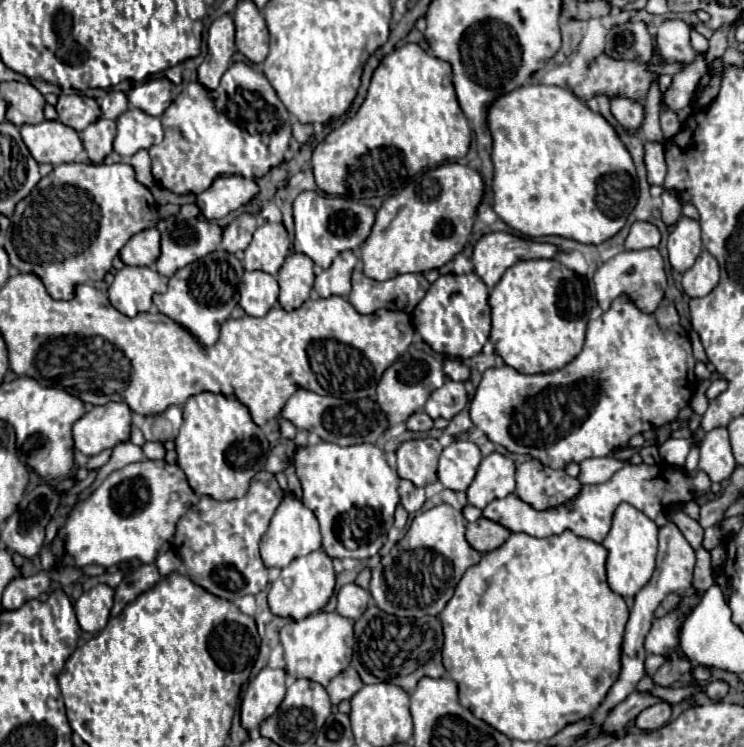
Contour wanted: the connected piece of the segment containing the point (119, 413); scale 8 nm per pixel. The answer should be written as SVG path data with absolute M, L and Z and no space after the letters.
M107 403L103 407L93 407L81 419L73 423L73 441L75 449L81 451L85 457L99 455L105 449L113 449L117 443L129 439L131 427L131 409L125 403Z

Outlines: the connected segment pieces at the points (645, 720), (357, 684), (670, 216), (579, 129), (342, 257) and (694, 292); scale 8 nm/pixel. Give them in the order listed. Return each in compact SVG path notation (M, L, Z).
M657 703L653 707L647 707L643 709L637 719L635 719L635 725L643 731L655 731L659 727L663 727L671 717L671 705L669 703Z
M347 667L347 671L343 671L343 675L337 675L327 685L327 693L331 697L331 703L339 705L343 699L351 699L361 687L363 687L363 681L359 679L357 671L353 667Z
M665 189L663 195L663 207L661 207L661 215L663 215L663 221L665 225L671 225L675 223L679 217L681 217L681 203L679 203L679 195L677 191L673 189Z
M523 85L507 95L501 95L491 107L489 107L489 129L493 135L493 165L495 165L495 177L493 177L493 209L495 213L515 231L529 235L529 237L543 237L543 235L559 235L567 239L575 239L579 243L593 243L599 245L613 235L617 235L631 211L633 205L637 205L637 175L635 175L635 165L629 155L629 151L623 147L619 141L615 129L597 113L593 113L581 99L575 99L571 91L565 87L549 87L549 85Z
M343 251L337 255L335 263L329 269L323 269L315 277L315 291L319 297L347 297L351 293L351 273L357 263L357 255L353 251Z
M701 251L699 259L691 269L683 273L683 289L689 297L705 297L719 283L719 263L709 251Z

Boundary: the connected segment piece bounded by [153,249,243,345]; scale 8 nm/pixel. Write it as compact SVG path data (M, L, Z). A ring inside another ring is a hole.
M223 249L213 251L211 255L203 257L201 261L195 261L183 269L179 269L171 279L167 293L155 295L153 303L157 309L189 329L203 345L213 345L219 339L219 329L223 321L231 315L235 305L239 303L237 285L241 281L243 267L239 259Z

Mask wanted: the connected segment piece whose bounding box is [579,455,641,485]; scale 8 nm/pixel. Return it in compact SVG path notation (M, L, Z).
M607 455L607 457L599 457L599 459L585 459L581 463L581 473L579 473L579 481L581 483L605 483L613 477L615 471L619 471L625 463L633 463L633 465L639 465L641 463L641 457L639 455L633 455L631 459L615 459L613 455Z

